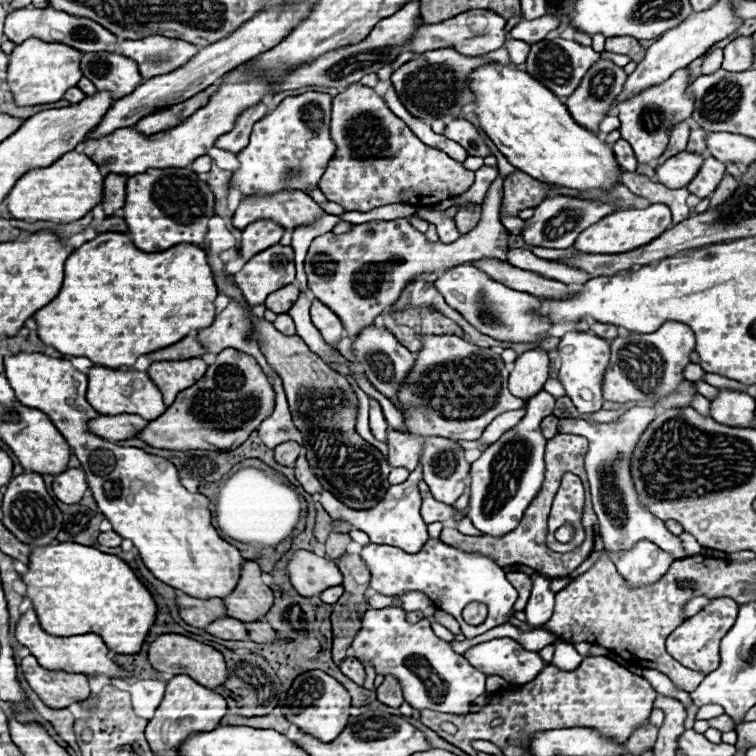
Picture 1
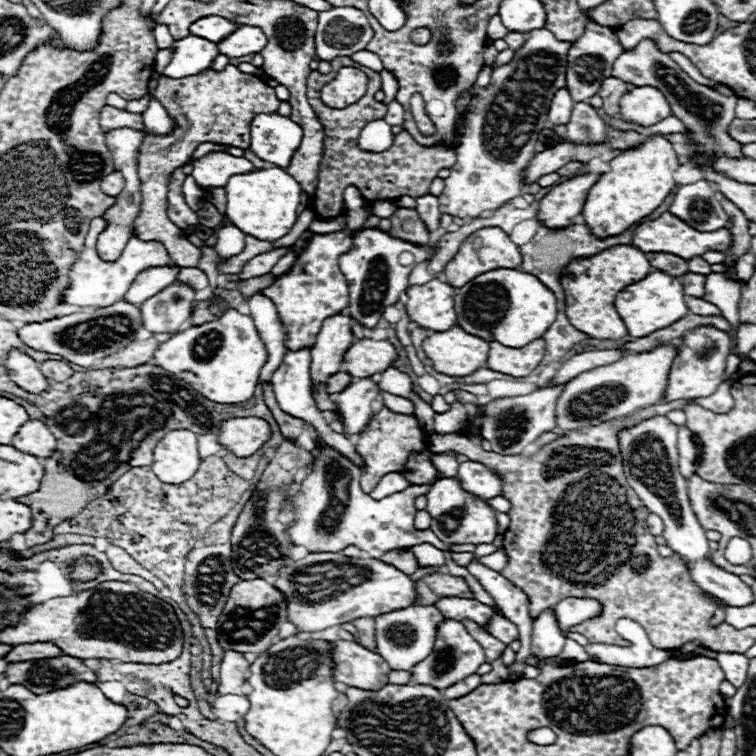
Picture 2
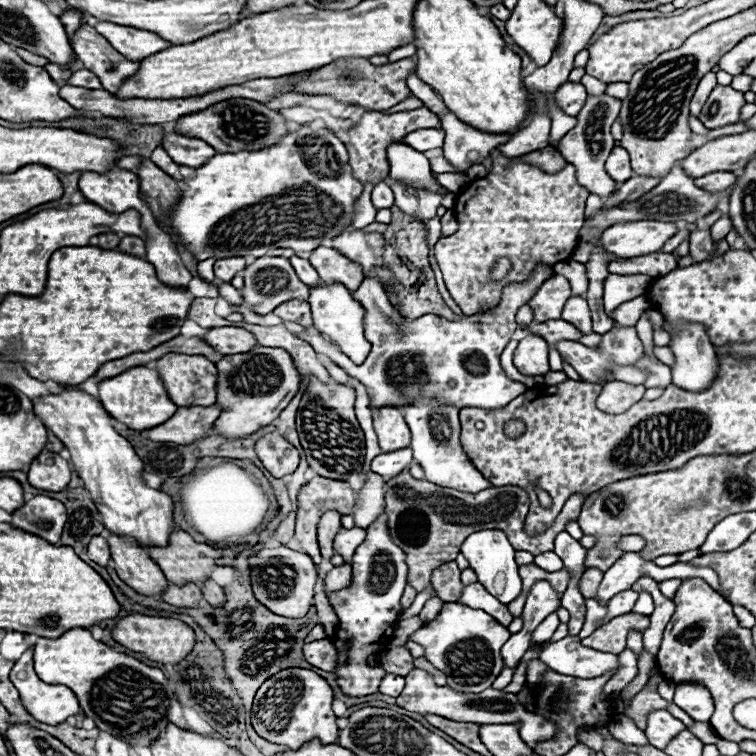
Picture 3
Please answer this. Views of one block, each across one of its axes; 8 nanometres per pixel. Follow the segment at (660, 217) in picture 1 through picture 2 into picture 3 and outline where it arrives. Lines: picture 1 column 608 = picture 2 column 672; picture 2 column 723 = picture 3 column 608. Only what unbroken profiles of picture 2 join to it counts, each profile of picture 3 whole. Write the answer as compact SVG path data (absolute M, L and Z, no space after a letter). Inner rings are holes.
M638 220L614 224L602 234L602 246L606 252L618 258L636 258L658 252L668 238L676 234L674 222Z

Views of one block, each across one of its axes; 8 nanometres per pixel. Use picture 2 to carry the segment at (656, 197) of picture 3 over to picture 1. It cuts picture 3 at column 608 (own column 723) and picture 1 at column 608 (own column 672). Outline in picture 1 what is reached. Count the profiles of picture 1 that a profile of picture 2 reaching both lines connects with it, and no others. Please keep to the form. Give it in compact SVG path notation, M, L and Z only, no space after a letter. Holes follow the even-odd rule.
M552 196L546 198L540 206L534 208L534 216L526 220L522 238L528 246L544 246L544 248L570 248L580 232L600 222L604 216L618 210L616 202L596 202L596 200L582 200L572 196Z

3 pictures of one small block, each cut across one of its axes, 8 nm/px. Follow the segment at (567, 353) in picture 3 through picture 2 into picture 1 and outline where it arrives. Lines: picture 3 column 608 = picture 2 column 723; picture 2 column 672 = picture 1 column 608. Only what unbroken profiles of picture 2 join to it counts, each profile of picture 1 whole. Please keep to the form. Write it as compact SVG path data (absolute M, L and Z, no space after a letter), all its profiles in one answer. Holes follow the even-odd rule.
M664 324L658 332L638 334L630 332L628 336L616 336L610 340L610 362L602 378L604 400L610 402L650 402L664 398L674 392L678 382L684 378L682 370L690 362L688 354L694 350L696 340L694 332L682 324Z

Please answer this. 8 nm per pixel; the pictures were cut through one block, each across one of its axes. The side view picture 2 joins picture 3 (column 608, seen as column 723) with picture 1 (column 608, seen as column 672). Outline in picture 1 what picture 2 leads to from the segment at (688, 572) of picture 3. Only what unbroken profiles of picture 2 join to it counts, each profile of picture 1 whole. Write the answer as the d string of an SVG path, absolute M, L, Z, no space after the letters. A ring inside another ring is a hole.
M634 406L634 408L626 410L616 422L610 422L610 424L590 426L586 420L562 418L560 426L558 426L558 432L578 434L578 436L586 436L590 440L590 448L586 452L584 464L586 464L586 472L588 472L592 506L594 506L594 512L598 516L600 538L604 542L604 548L610 550L610 552L624 552L624 550L630 550L640 540L650 540L650 542L658 544L662 550L674 552L674 556L684 558L686 552L680 546L678 536L670 534L664 528L662 520L658 520L656 516L652 516L650 512L646 512L638 504L634 484L632 484L632 478L630 478L632 450L638 442L638 436L646 430L646 424L650 424L650 420L654 420L654 416L656 416L656 408Z

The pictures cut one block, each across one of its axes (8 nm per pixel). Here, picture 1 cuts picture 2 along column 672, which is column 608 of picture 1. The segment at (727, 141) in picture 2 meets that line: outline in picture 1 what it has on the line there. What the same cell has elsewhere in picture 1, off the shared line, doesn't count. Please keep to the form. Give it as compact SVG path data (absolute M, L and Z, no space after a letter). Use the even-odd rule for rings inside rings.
M598 60L598 64L586 72L578 90L566 98L572 118L578 120L580 126L598 134L598 124L608 116L612 108L610 104L614 104L624 84L624 68L608 60Z

